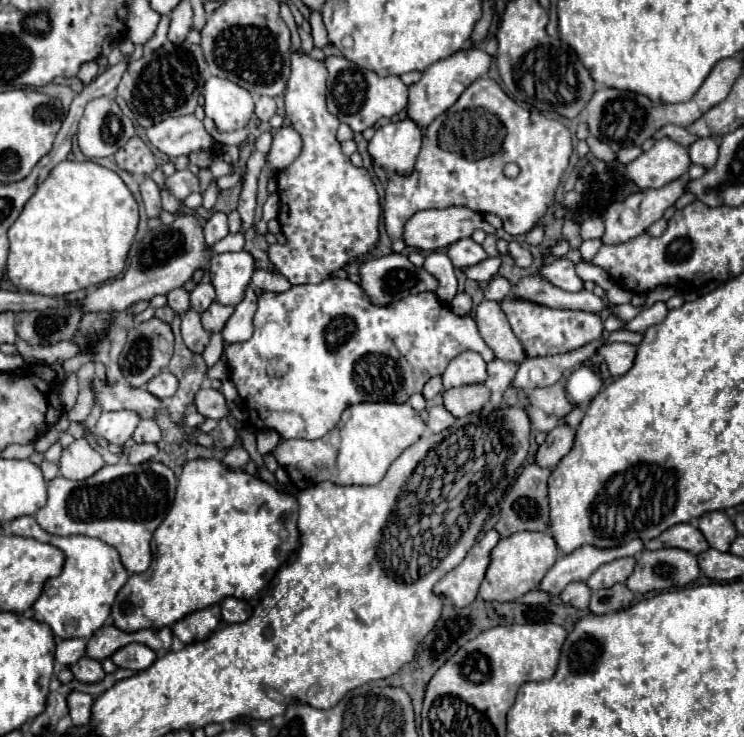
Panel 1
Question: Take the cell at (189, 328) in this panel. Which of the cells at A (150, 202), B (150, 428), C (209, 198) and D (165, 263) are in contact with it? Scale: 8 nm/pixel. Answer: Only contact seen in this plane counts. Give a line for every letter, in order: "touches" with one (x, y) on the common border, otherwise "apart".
A: apart
B: apart
C: apart
D: apart

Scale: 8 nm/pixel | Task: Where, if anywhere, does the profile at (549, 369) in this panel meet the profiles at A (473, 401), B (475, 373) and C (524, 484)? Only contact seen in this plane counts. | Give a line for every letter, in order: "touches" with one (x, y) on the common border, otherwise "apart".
A: apart
B: apart
C: apart

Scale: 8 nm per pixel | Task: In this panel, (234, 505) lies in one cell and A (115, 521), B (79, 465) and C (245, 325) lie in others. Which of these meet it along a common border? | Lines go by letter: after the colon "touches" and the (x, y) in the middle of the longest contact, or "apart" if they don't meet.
A: touches (156, 528)
B: apart
C: apart

